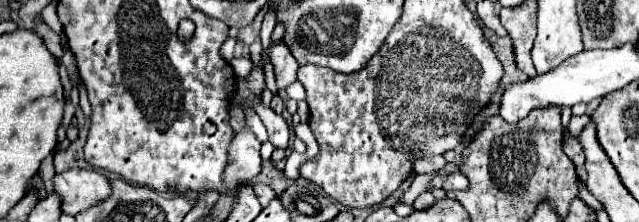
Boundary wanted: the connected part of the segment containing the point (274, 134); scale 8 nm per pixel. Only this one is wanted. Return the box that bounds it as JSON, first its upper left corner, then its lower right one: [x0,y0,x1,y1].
[255,104,289,148]

